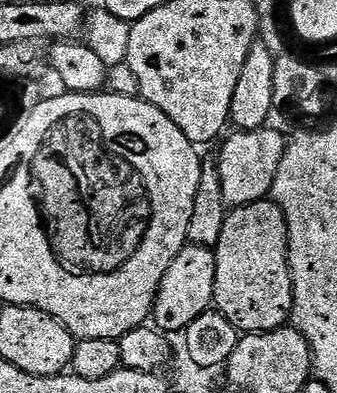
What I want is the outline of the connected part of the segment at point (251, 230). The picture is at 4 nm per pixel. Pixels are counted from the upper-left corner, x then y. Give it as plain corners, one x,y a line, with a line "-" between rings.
265,199
229,212
215,250
214,307
241,334
285,328
292,316
292,276
288,266
288,228
284,212

